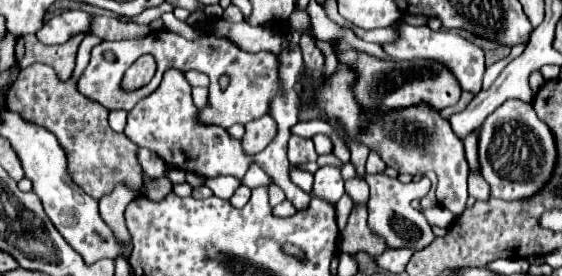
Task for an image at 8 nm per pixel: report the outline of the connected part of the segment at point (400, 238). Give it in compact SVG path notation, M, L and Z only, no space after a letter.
M367 174L365 182L371 188L371 198L367 202L367 210L369 210L367 224L375 236L383 238L389 248L411 248L415 252L425 248L429 242L433 242L435 234L431 232L431 226L427 224L425 216L411 206L413 200L419 200L429 192L431 182L427 176L423 176L417 182L403 184L397 178L389 178L387 174Z

